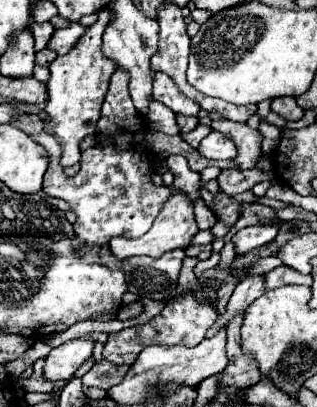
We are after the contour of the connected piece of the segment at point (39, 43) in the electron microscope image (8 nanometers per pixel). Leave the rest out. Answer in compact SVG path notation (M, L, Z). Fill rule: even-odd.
M33 22L29 28L31 28L31 32L33 32L35 52L37 53L43 50L43 48L47 48L47 44L49 44L55 28L53 28L49 22Z

